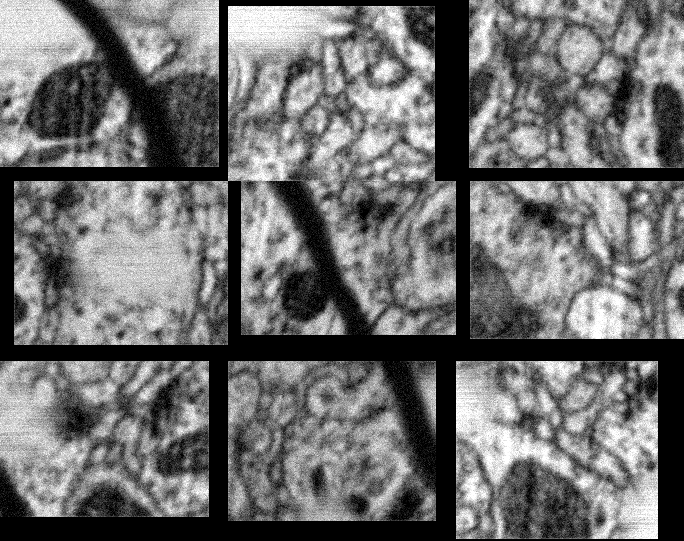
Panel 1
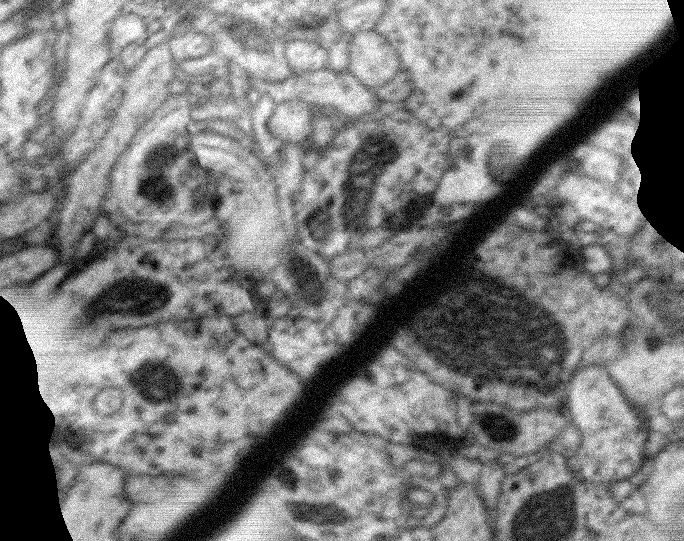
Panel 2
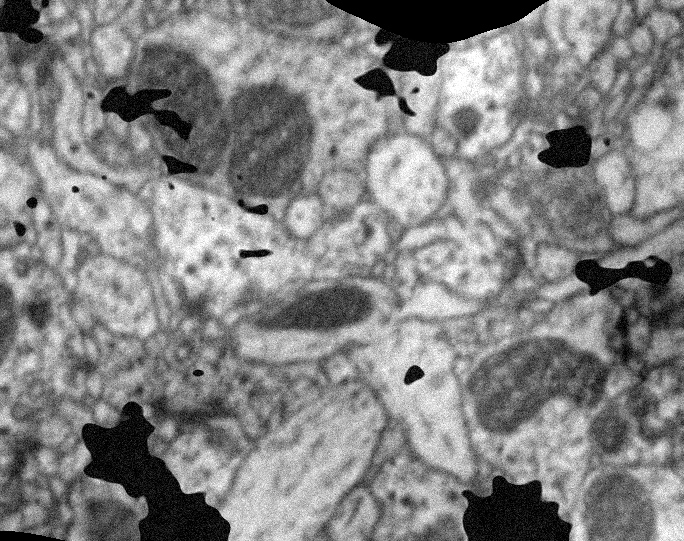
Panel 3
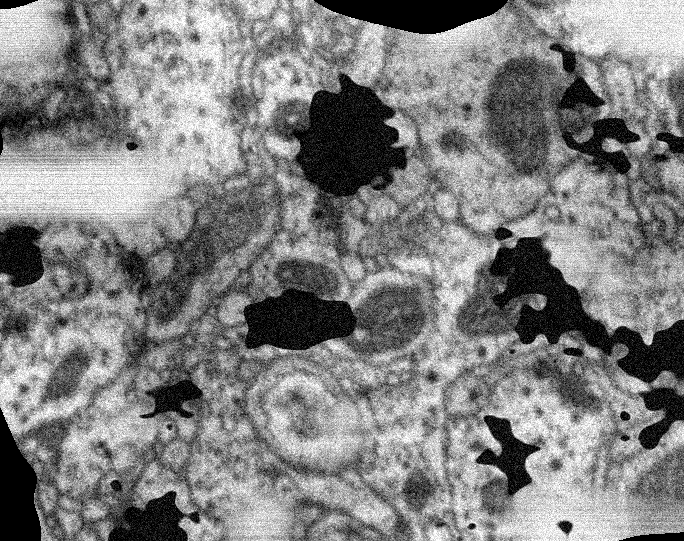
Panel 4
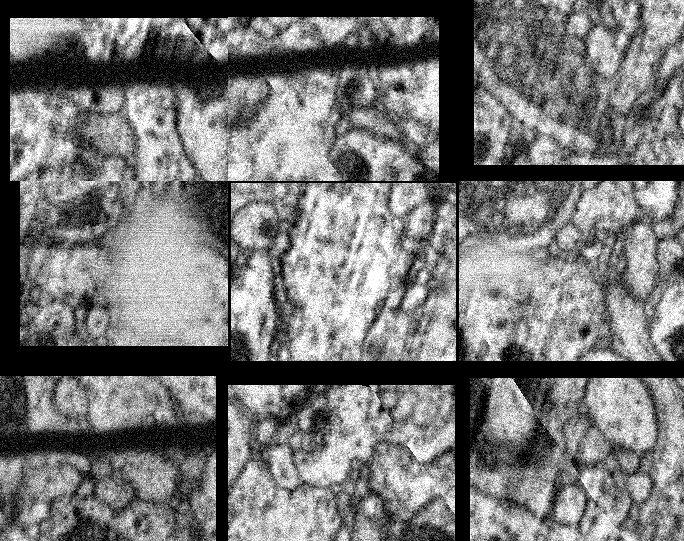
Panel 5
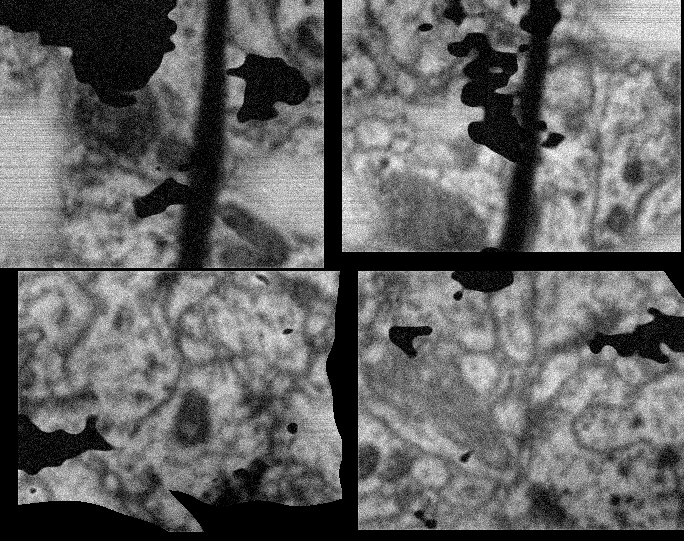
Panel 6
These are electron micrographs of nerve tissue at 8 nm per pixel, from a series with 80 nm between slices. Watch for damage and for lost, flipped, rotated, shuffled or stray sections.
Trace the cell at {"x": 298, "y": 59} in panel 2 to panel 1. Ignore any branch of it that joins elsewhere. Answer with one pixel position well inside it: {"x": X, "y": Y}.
{"x": 593, "y": 100}

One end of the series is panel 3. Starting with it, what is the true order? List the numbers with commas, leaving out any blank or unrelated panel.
3, 5, 6, 4, 1, 2

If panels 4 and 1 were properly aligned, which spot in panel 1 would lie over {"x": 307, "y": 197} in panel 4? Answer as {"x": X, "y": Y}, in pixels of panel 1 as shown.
{"x": 192, "y": 375}

